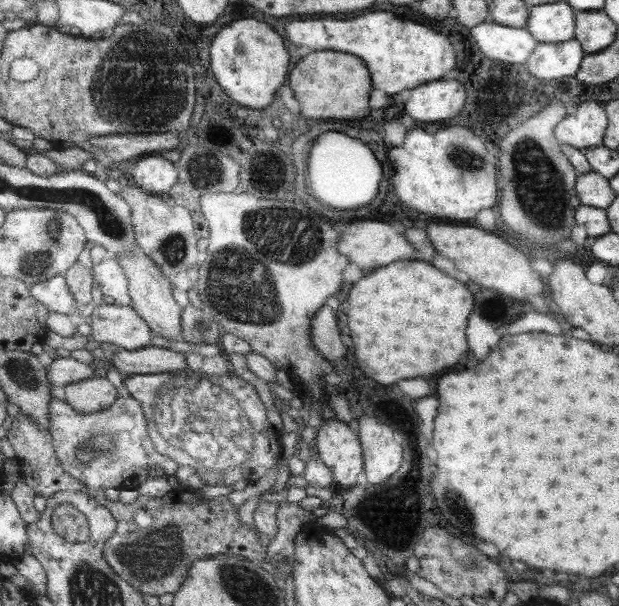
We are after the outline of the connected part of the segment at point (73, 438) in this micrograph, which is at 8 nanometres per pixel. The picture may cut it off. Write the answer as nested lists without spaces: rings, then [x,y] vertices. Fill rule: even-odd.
[[[132,396],[120,397],[103,411],[81,413],[66,399],[51,398],[53,443],[62,466],[89,489],[138,489],[151,478],[164,478],[178,472],[179,464],[156,452],[149,435],[149,422],[143,404]]]

